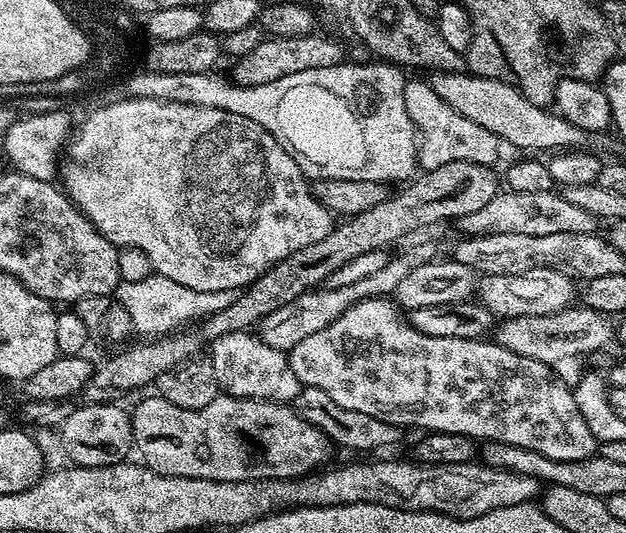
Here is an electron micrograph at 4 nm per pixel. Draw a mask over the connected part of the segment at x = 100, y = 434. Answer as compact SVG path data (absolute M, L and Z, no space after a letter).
M117 402L82 403L80 407L70 411L67 422L59 429L61 444L73 459L70 461L78 468L98 468L128 461L135 448L130 413L126 409L124 412Z

